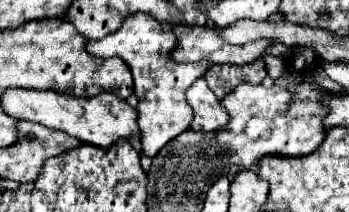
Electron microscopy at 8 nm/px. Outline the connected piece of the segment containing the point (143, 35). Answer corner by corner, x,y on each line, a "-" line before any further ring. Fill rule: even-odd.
129,16
123,26
101,38
101,40
89,40
85,50
91,56
97,58
121,58
133,74
135,80
135,96
139,98
137,104
137,126
141,132
141,146
143,154
147,158
155,158
157,152
177,138
181,132
185,132
191,124
191,106
185,100
187,88
205,74
209,64
195,62
195,64
177,64
169,58
171,50
175,48
177,40
173,34
173,26
159,24
151,16

